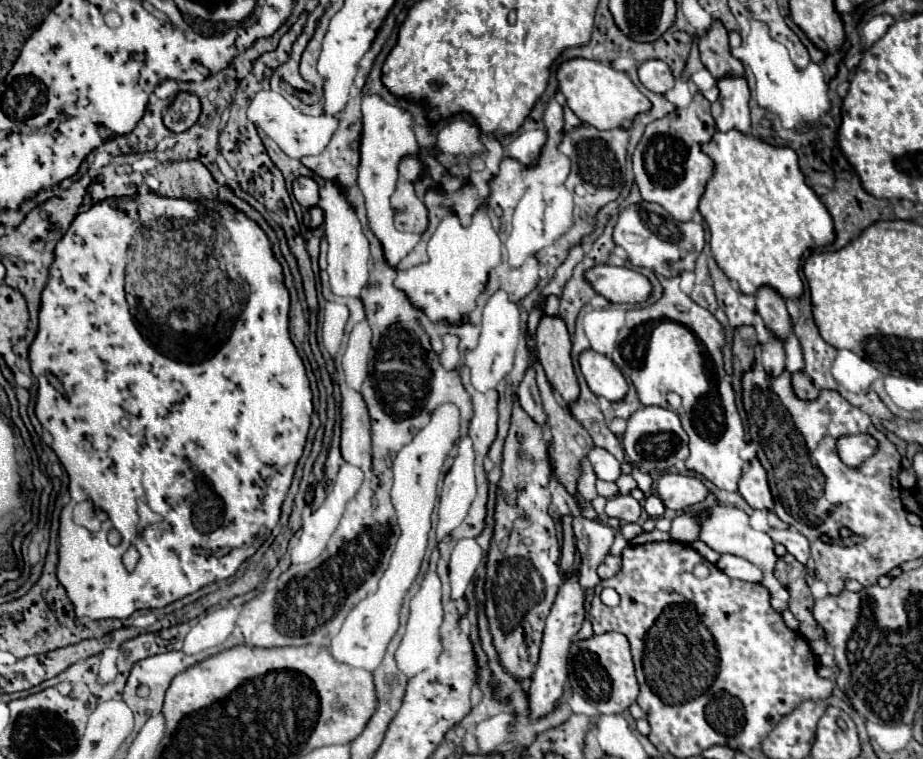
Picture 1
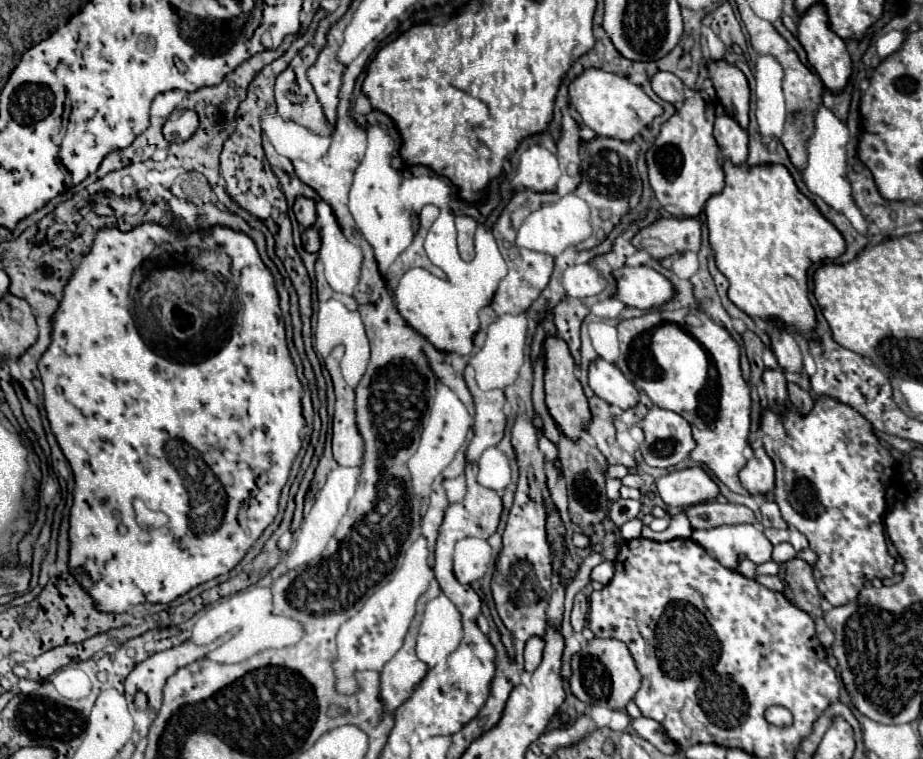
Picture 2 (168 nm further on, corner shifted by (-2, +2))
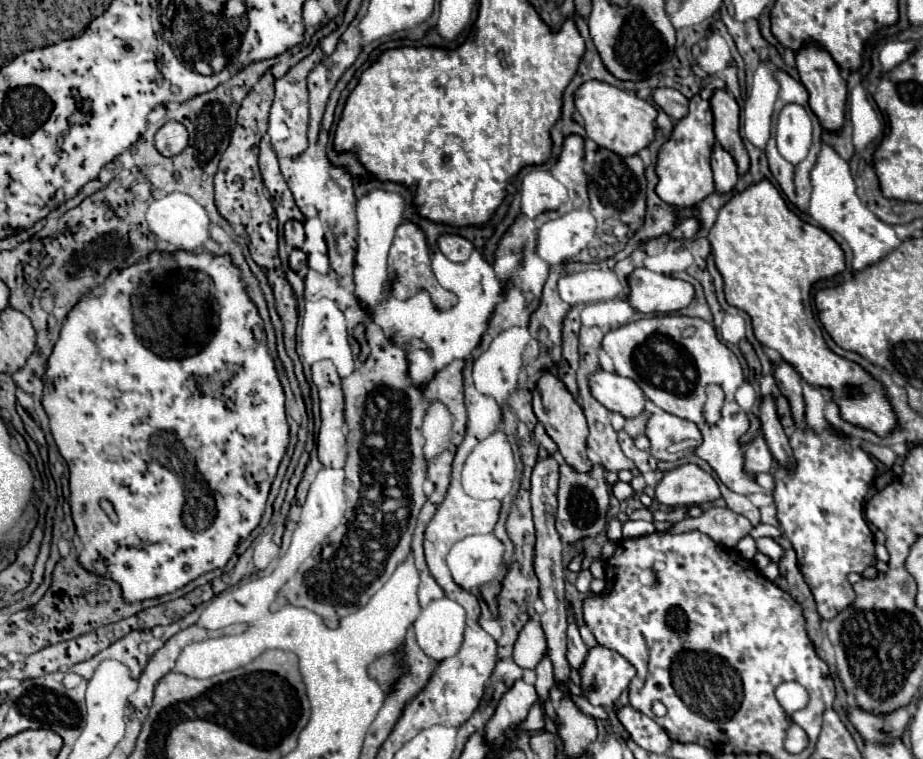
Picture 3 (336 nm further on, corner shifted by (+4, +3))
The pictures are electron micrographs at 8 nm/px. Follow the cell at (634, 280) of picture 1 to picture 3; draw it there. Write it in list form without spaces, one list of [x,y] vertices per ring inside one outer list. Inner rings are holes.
[[[637,268],[629,276],[631,294],[627,302],[643,314],[669,314],[687,308],[695,298],[695,288],[679,278]]]

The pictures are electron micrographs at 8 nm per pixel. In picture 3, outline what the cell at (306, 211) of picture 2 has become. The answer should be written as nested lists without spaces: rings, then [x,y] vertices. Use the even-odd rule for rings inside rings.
[[[295,220],[287,222],[283,236],[285,236],[287,246],[291,246],[291,248],[301,248],[301,246],[303,246],[303,236],[305,236],[305,234],[303,234],[303,224],[301,224],[301,222],[295,222]]]

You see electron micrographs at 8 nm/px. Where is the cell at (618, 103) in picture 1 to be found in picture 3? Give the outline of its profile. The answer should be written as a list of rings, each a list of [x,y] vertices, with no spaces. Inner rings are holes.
[[[589,80],[575,92],[575,108],[585,120],[587,136],[601,148],[607,148],[619,156],[635,156],[655,140],[657,108],[651,102],[623,92],[611,84]]]

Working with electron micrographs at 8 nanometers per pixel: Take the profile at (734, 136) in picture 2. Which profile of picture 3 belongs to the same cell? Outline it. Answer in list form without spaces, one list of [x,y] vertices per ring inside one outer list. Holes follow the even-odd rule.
[[[719,144],[715,146],[713,158],[711,158],[711,168],[713,168],[713,180],[715,180],[715,192],[717,194],[727,194],[735,188],[737,184],[737,166],[735,160],[729,152],[725,152]]]

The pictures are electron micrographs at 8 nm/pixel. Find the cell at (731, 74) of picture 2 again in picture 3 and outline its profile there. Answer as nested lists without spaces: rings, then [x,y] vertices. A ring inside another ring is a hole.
[[[715,90],[711,98],[711,110],[715,116],[717,144],[735,156],[739,176],[743,176],[749,170],[749,156],[739,136],[739,106],[727,90]]]

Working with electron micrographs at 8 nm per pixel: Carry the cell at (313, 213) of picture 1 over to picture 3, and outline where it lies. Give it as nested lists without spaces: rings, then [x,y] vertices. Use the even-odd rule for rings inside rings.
[[[293,250],[289,256],[289,268],[295,270],[297,274],[305,276],[307,274],[307,256],[301,250]]]

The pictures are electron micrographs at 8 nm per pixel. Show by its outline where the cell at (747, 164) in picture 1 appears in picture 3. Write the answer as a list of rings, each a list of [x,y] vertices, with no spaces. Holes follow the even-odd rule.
[[[761,180],[759,184],[749,186],[743,194],[735,194],[719,210],[719,216],[709,232],[709,242],[713,248],[711,252],[715,256],[717,270],[725,280],[725,298],[731,306],[751,316],[755,338],[761,342],[761,346],[777,350],[781,358],[791,364],[807,384],[831,390],[831,394],[835,396],[835,404],[839,406],[839,414],[845,422],[875,432],[877,436],[891,436],[899,422],[895,420],[895,412],[891,412],[891,404],[887,404],[887,392],[883,392],[883,384],[879,384],[879,380],[875,380],[875,376],[871,376],[859,364],[829,350],[811,310],[813,284],[833,278],[835,274],[845,270],[845,256],[839,244],[825,230],[803,222],[793,210],[789,210],[779,190],[769,180]]]

